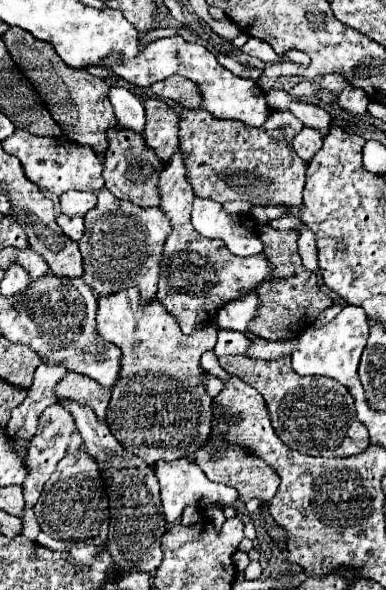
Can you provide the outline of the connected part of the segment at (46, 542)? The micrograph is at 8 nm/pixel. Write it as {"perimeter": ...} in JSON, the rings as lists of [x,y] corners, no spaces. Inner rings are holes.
{"perimeter":[[[42,531],[37,537],[37,543],[50,549],[50,551],[68,551],[68,547],[66,547],[64,542],[54,539]]]}

